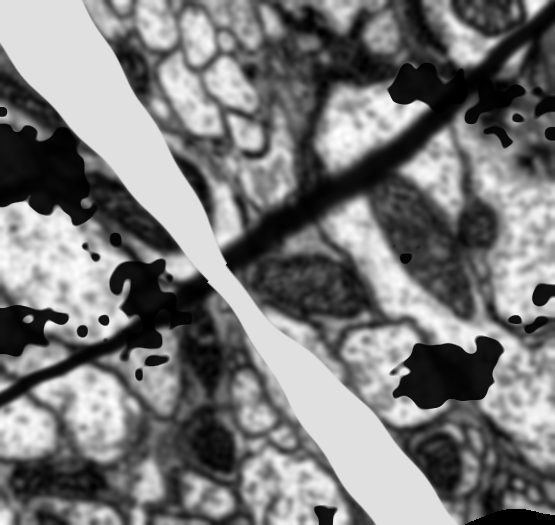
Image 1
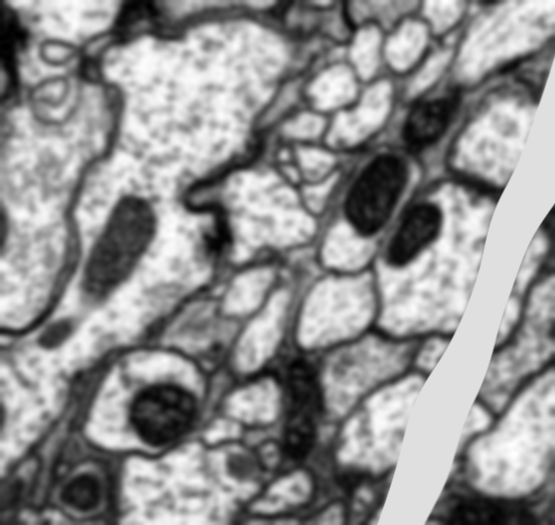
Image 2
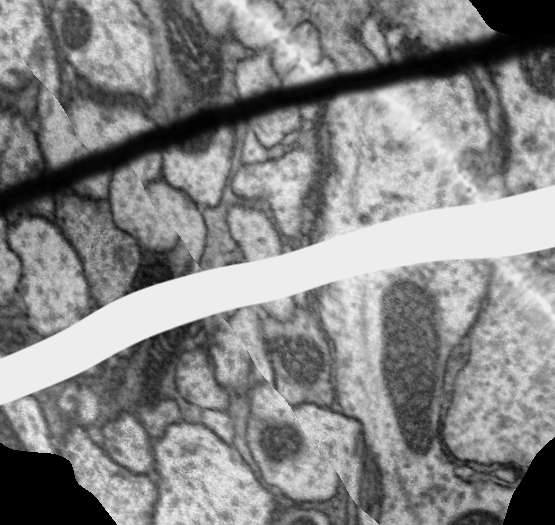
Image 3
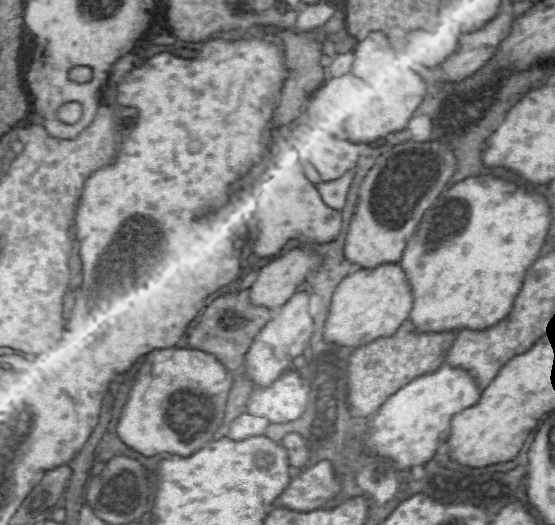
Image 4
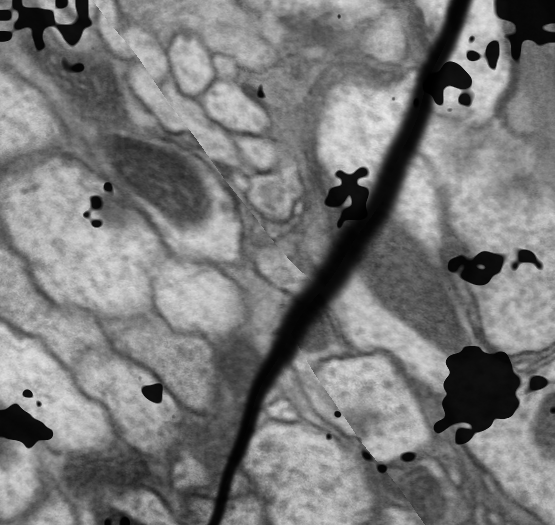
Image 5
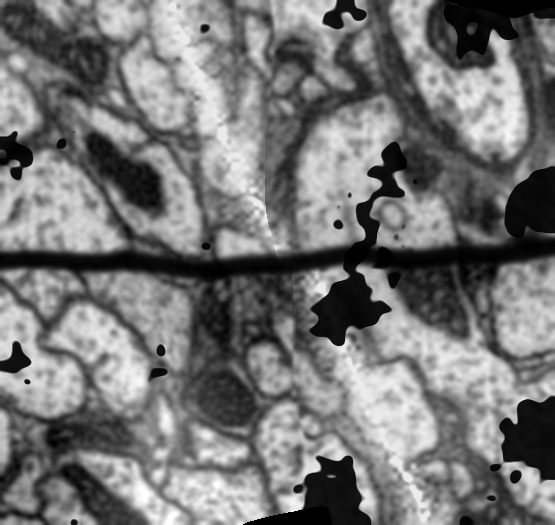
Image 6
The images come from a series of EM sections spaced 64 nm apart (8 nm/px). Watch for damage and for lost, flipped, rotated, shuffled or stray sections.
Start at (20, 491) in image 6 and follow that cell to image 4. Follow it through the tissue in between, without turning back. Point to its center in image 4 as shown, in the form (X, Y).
(514, 524)

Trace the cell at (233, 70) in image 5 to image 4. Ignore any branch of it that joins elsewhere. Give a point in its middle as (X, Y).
(341, 64)

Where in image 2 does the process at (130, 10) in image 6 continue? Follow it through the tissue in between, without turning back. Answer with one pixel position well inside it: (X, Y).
(405, 47)

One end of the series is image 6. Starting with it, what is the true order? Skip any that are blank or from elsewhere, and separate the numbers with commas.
6, 1, 5, 3, 4, 2

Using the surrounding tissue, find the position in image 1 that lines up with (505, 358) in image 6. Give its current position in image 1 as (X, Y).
(504, 326)

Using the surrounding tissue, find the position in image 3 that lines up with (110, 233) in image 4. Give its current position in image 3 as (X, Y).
(441, 314)

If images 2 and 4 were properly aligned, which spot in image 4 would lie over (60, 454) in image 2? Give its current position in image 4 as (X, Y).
(93, 457)

